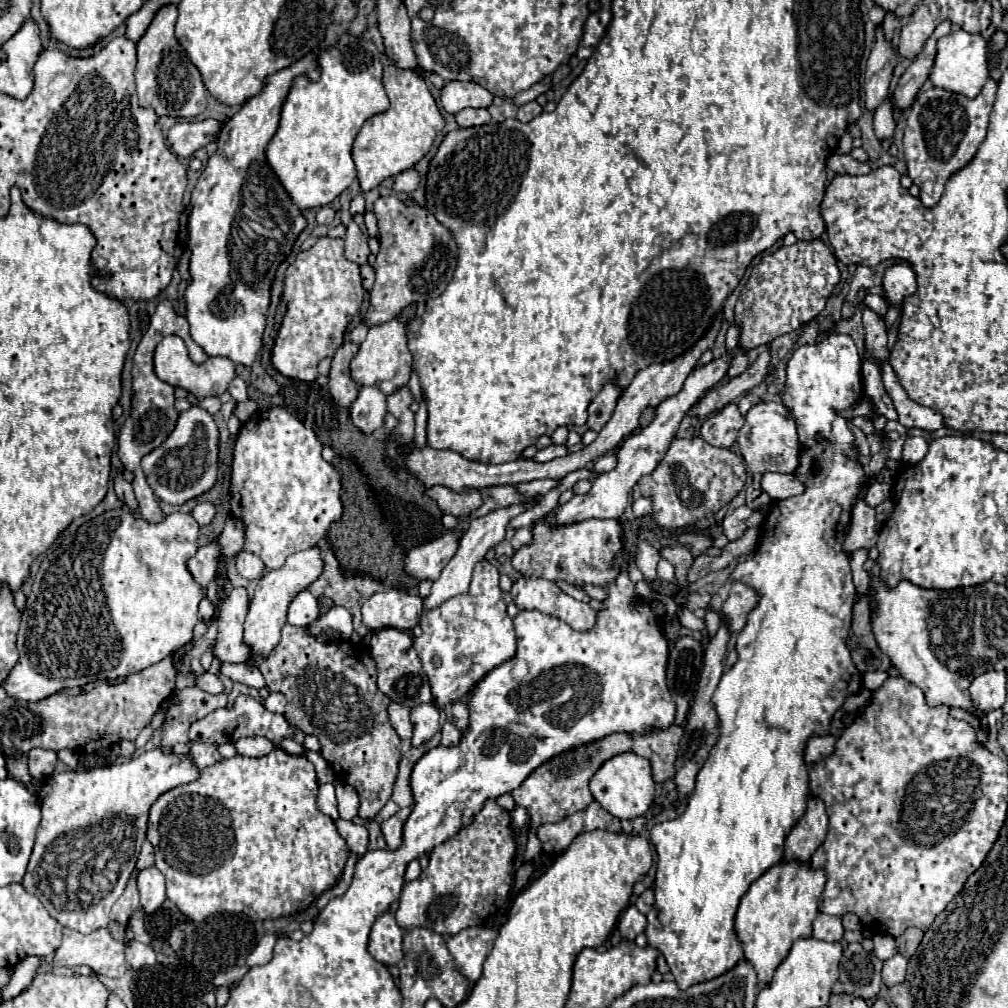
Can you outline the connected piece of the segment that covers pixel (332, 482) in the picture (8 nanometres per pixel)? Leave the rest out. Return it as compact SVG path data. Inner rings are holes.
M271 408L271 410L261 410L261 412L255 412L247 422L245 426L241 428L239 432L239 438L235 442L235 450L233 450L233 472L231 472L231 516L235 518L241 518L245 520L247 524L247 530L245 530L245 550L257 554L265 566L269 570L273 568L279 568L283 566L283 562L287 560L289 554L293 552L299 552L299 550L307 550L311 546L315 546L327 532L327 528L331 526L331 522L335 522L335 518L339 518L339 514L343 512L343 506L341 506L341 476L339 472L321 458L321 442L315 438L315 434L307 434L307 428L295 418L291 416L287 410L283 408Z

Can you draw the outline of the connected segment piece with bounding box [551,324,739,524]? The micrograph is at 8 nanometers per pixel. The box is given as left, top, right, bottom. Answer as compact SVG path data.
M731 324L729 330L727 330L727 354L721 356L721 358L717 358L717 360L711 360L705 366L697 366L687 376L683 388L675 396L669 396L669 398L661 400L659 406L655 408L653 422L649 426L641 428L639 432L633 432L631 436L627 436L623 440L619 452L617 452L617 466L613 470L609 470L609 472L599 474L599 478L593 482L593 488L591 488L589 494L585 494L585 496L573 496L567 504L557 506L555 508L555 518L551 522L553 524L571 524L571 522L577 522L577 520L583 520L583 518L601 518L601 520L605 520L605 518L619 518L623 514L625 506L627 506L627 498L629 498L631 488L639 482L641 476L651 474L655 470L655 466L661 462L661 458L667 452L667 446L671 444L671 438L675 436L677 426L685 418L687 410L707 392L707 388L719 384L721 378L727 374L729 352L737 344L739 344L739 326Z

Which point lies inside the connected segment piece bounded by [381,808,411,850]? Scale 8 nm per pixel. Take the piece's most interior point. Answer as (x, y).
(392, 829)

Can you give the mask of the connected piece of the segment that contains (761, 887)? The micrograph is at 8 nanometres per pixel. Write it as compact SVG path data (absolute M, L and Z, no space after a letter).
M779 862L751 884L735 914L735 934L745 960L757 972L757 986L769 986L775 968L785 960L797 938L811 936L811 922L819 912L819 896L825 886L823 870L813 870L803 862Z

